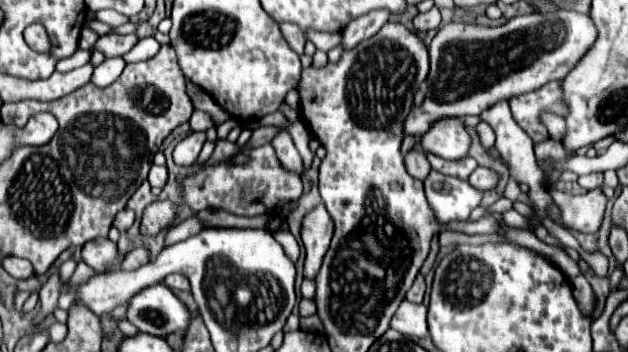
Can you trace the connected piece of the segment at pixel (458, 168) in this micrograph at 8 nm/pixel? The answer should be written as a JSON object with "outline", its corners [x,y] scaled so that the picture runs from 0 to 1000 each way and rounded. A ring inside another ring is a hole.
{"outline":[[[677,438],[686,477],[702,489],[702,494],[712,494],[712,500],[728,500],[734,511],[744,511],[744,500],[760,477],[760,460],[747,443],[747,449],[737,449],[734,460],[715,460],[715,455],[705,455],[705,449],[696,449],[689,438]]]}

